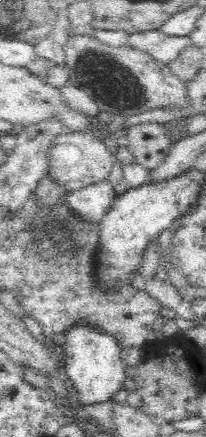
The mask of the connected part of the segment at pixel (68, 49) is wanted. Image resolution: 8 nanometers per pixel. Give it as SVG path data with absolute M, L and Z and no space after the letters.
M93 29L89 35L78 35L75 32L69 35L64 44L64 66L69 73L69 84L88 94L99 113L131 116L164 106L182 107L188 101L184 95L185 83L169 70L168 65L157 62L146 52L133 48L133 45L129 44L129 38L130 34L122 30Z

